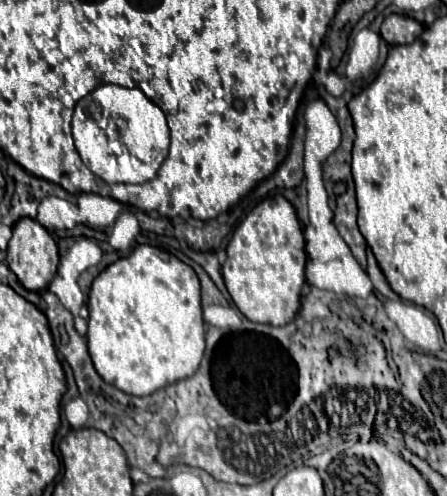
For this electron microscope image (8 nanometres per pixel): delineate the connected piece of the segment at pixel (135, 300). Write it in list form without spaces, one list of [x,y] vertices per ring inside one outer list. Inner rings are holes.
[[[137,245],[127,257],[117,259],[105,271],[101,271],[89,291],[89,355],[97,373],[111,385],[119,387],[131,395],[149,395],[163,389],[169,383],[185,379],[197,371],[201,363],[201,353],[205,351],[205,325],[201,315],[201,289],[197,285],[197,275],[189,265],[169,255],[163,259],[161,251],[151,245]],[[193,279],[183,293],[183,281]]]

